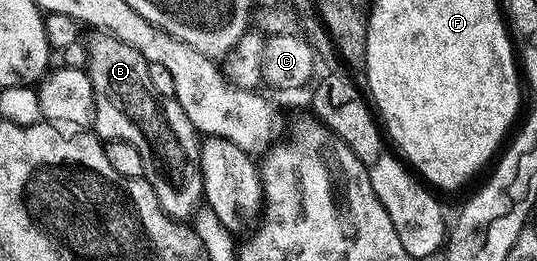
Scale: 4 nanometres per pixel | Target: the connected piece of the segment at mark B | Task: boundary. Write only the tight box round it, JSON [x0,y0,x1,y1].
[87,31,203,219]

